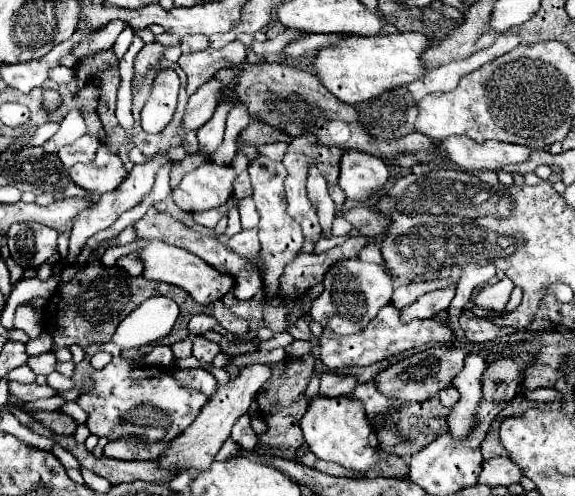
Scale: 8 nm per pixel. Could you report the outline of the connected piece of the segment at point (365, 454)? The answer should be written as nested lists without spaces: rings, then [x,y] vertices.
[[[315,396],[313,402],[309,404],[307,414],[301,420],[301,430],[305,436],[305,444],[321,460],[333,460],[335,464],[353,470],[357,474],[367,474],[375,470],[379,464],[377,448],[373,448],[369,442],[371,426],[367,422],[363,404],[357,400],[351,400],[347,396],[339,398]]]

